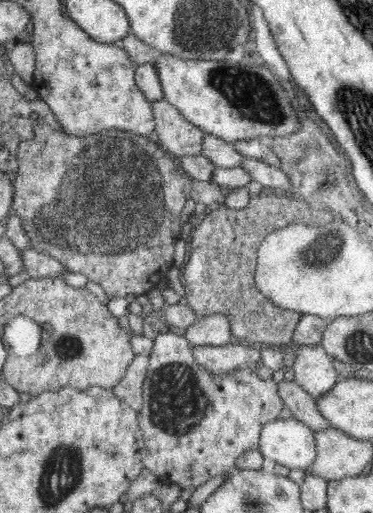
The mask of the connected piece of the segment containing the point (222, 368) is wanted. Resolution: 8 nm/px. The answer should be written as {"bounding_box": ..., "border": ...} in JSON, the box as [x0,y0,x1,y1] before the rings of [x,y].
{"bounding_box":[191,342,260,379],"border":[[[240,342],[222,346],[194,346],[191,349],[196,362],[214,377],[220,376],[220,379],[238,368],[255,369],[260,356],[259,350],[246,348]]]}

